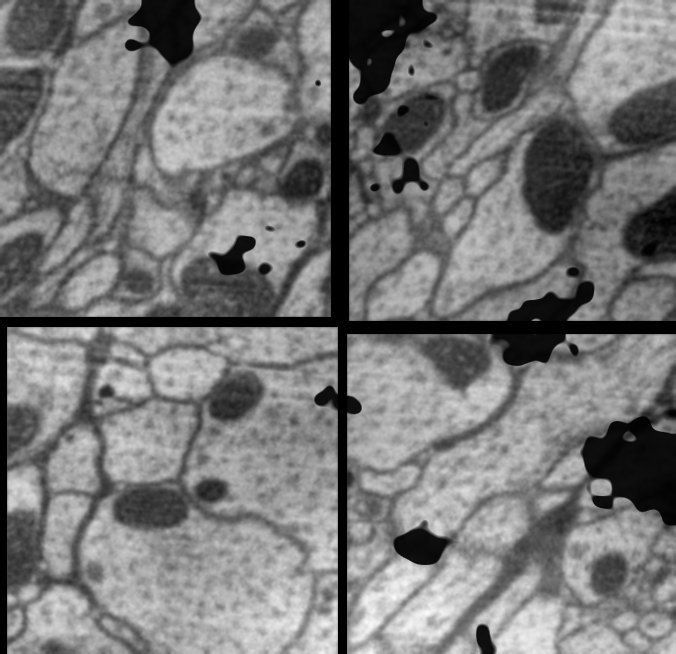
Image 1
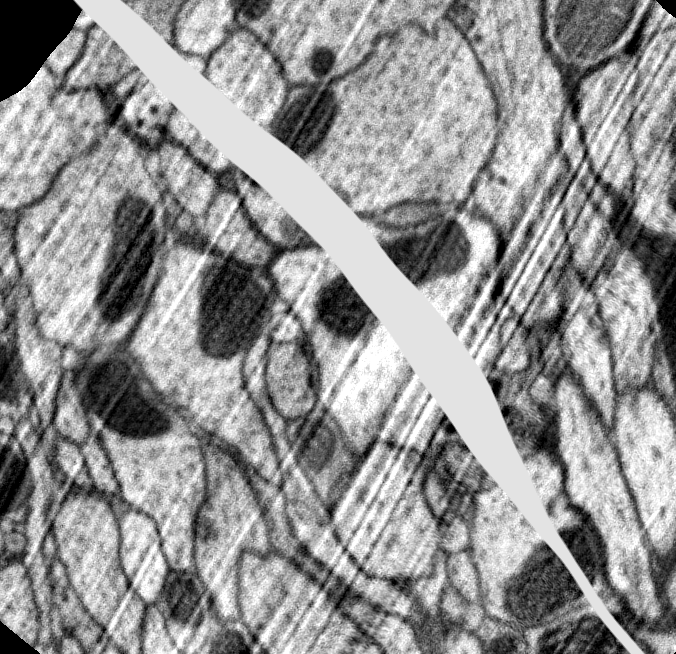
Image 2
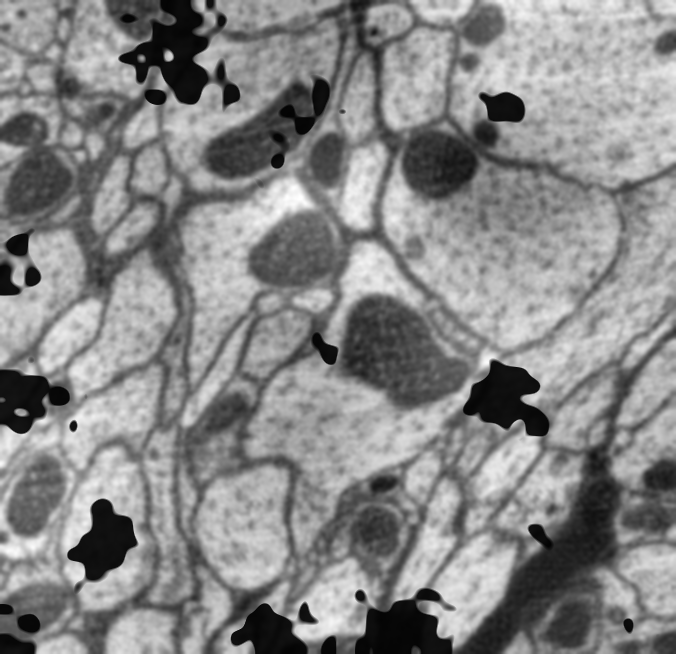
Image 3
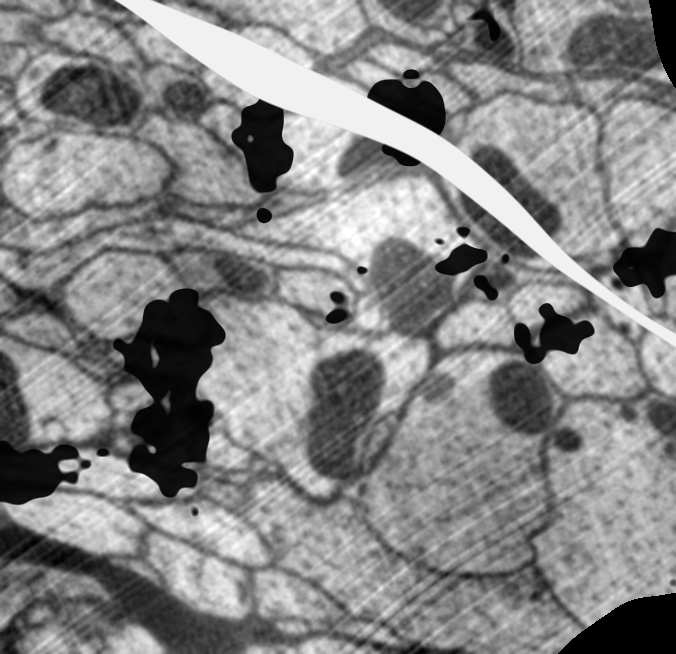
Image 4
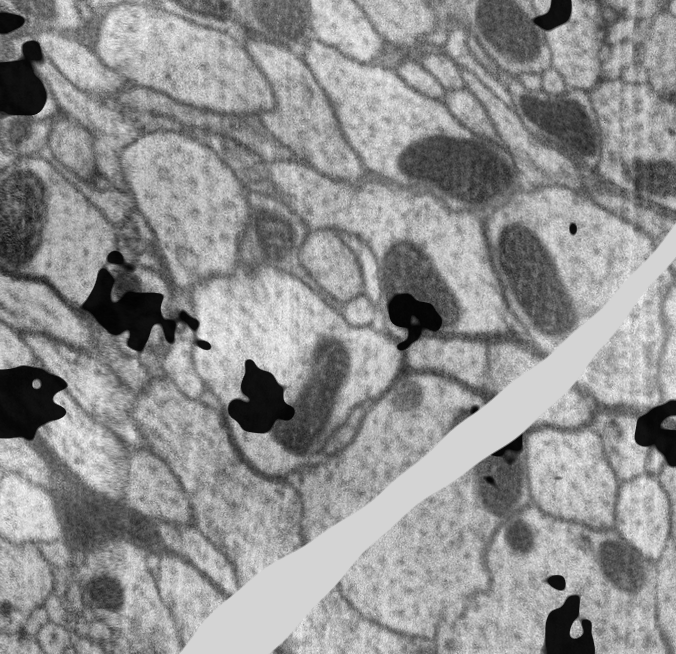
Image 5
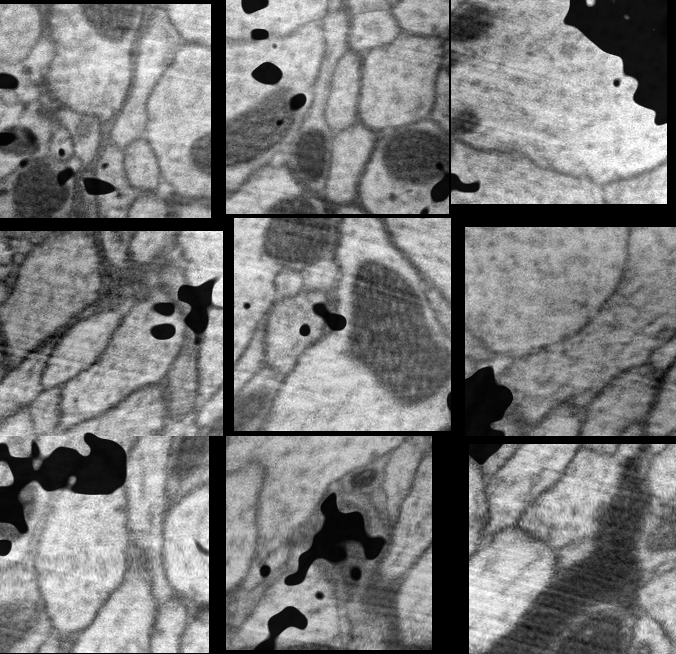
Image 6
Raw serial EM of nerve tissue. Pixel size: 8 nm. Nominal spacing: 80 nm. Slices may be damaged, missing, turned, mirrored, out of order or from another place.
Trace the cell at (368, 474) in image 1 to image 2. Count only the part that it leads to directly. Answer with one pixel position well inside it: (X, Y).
(513, 356)

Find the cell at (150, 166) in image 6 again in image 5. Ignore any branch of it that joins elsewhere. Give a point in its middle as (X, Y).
(470, 114)

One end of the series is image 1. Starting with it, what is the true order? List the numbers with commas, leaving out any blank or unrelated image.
1, 5, 2, 4, 3, 6

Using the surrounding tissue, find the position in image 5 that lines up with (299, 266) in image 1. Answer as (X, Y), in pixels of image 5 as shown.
(46, 291)

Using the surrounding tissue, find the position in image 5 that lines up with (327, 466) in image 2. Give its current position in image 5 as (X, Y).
(252, 211)

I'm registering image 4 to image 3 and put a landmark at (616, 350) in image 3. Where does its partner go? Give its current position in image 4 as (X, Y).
(377, 616)

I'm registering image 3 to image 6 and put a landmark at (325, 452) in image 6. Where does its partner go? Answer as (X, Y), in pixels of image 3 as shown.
(339, 460)

